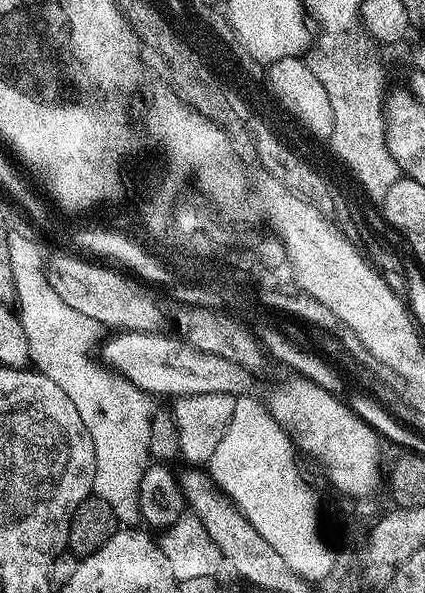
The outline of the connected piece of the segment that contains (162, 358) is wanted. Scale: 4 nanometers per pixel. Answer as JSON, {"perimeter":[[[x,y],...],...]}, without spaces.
{"perimeter":[[[124,331],[122,333],[114,334],[116,335],[107,345],[107,359],[106,362],[110,364],[112,368],[118,374],[122,375],[123,378],[130,380],[131,383],[137,385],[142,389],[142,391],[147,392],[148,395],[152,397],[160,397],[159,395],[171,395],[170,397],[182,397],[184,395],[196,395],[197,393],[229,393],[236,397],[244,394],[245,387],[243,383],[247,383],[251,379],[252,372],[246,367],[242,367],[240,363],[234,363],[229,361],[225,356],[218,355],[217,353],[205,353],[201,349],[197,349],[193,344],[188,343],[186,338],[178,337],[179,339],[174,339],[173,336],[167,335],[168,333],[156,333],[154,331]]]}

